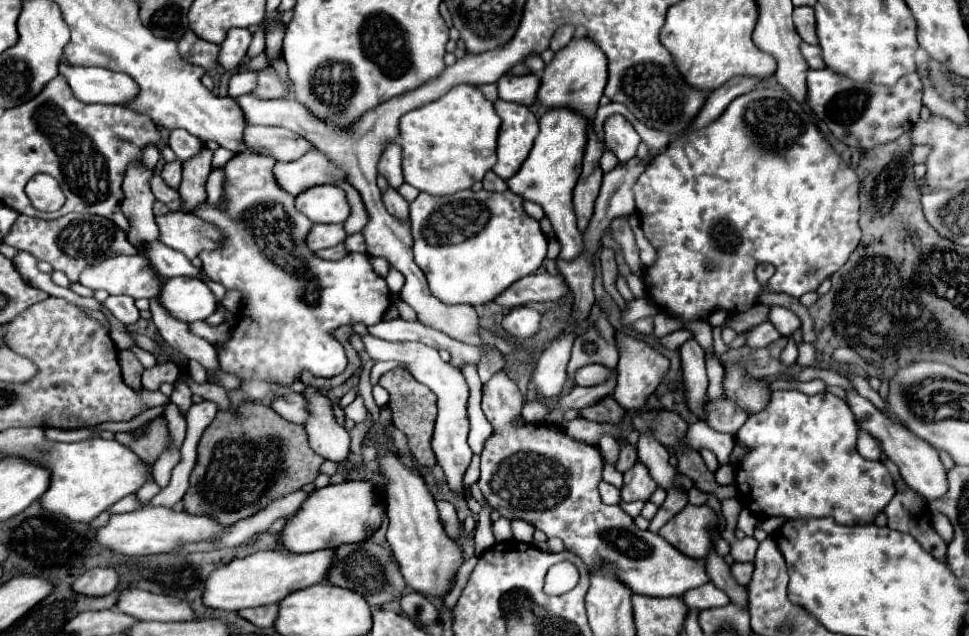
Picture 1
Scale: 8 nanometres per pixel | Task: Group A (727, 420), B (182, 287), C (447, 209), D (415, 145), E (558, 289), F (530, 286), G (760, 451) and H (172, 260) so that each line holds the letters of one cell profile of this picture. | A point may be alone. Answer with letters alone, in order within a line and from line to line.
A
B
C
D
E F
G
H

